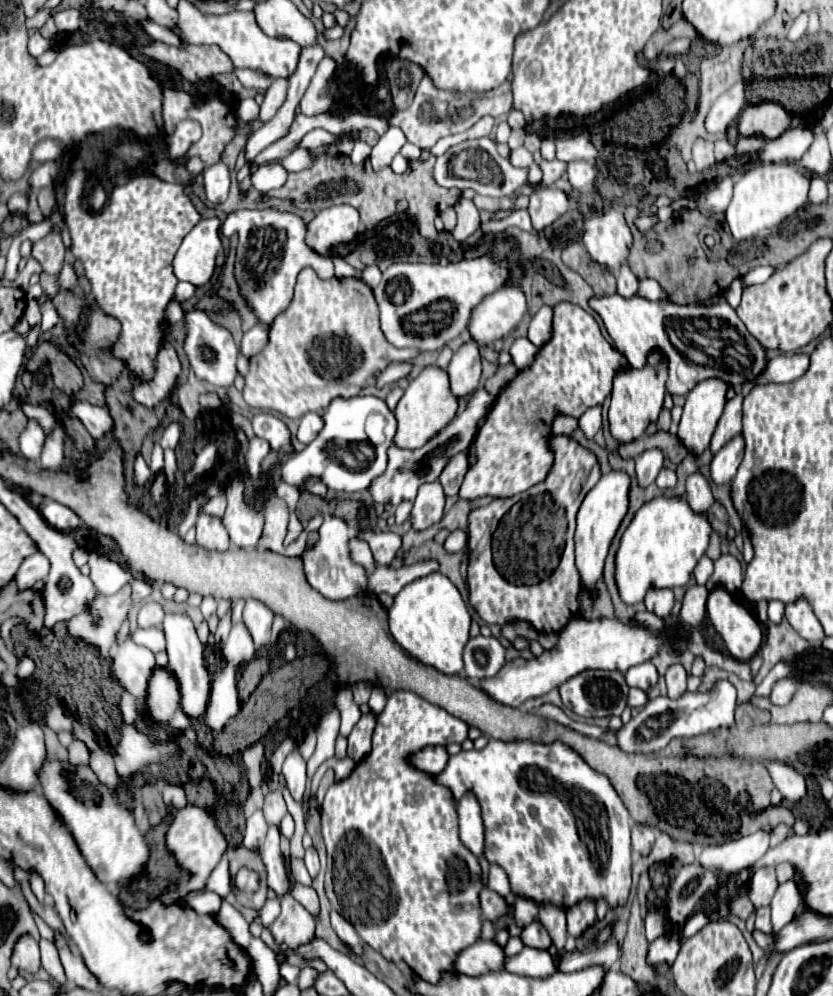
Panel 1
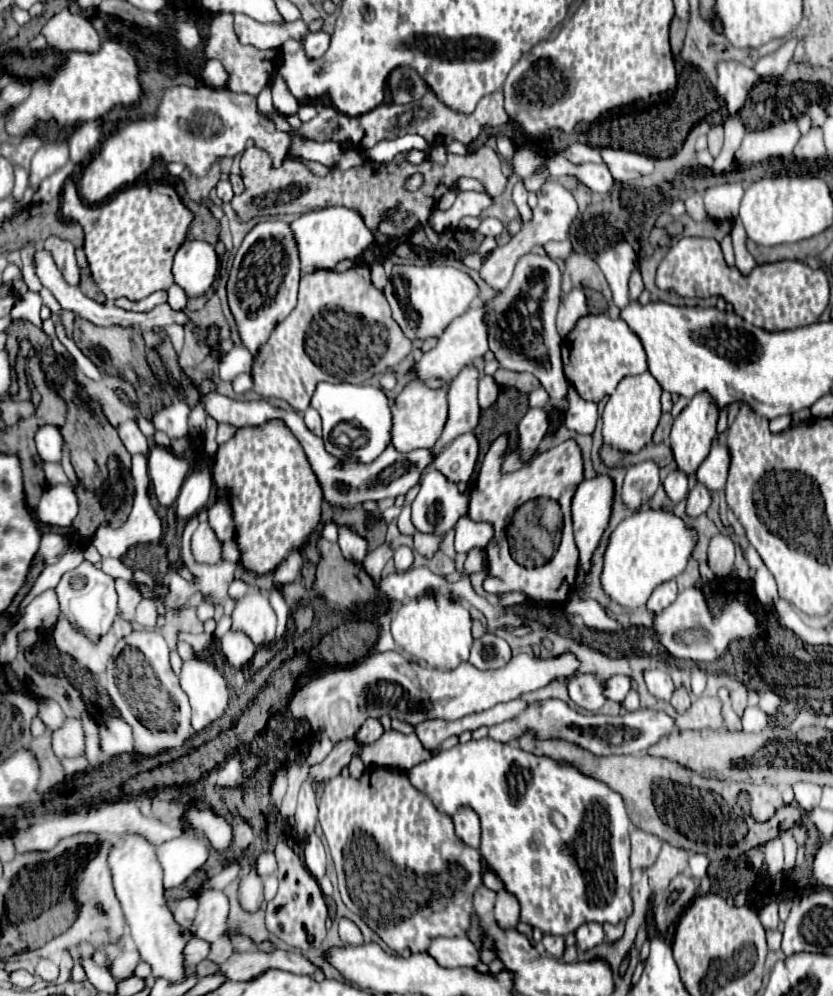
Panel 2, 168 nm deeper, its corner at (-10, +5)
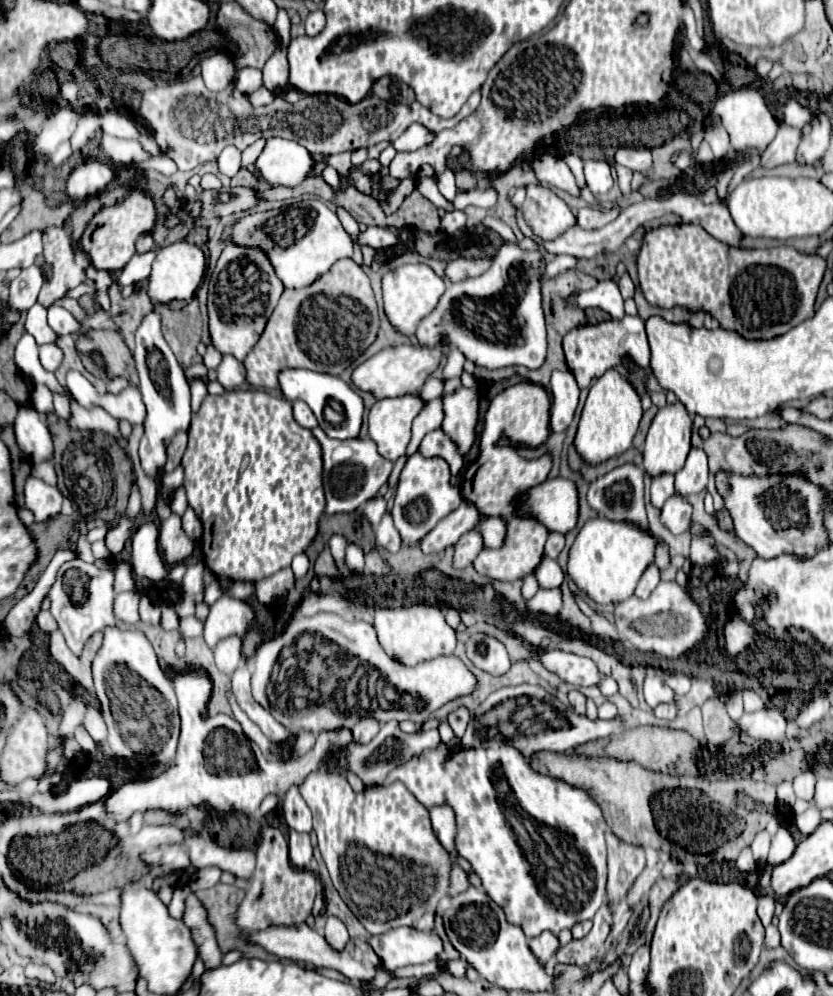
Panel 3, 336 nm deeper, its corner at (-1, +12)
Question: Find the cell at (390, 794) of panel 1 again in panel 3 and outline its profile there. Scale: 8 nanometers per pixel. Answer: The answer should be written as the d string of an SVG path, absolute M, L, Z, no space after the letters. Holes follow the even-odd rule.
M317 770L297 788L313 812L313 830L333 886L365 930L369 934L383 934L397 926L433 930L435 906L447 894L451 864L445 848L437 842L431 830L427 808L421 806L401 782L393 782L385 788L373 786L363 792L353 792L345 776Z

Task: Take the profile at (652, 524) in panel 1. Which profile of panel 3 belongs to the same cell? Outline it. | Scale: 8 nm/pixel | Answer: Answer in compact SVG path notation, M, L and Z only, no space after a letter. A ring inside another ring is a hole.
M593 518L577 532L567 558L567 574L577 590L587 594L597 604L617 604L633 596L643 570L653 562L655 540L625 522Z

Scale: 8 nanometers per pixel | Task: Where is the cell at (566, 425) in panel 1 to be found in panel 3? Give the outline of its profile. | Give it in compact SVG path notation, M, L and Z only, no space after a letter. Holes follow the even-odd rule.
M505 242L501 250L493 256L491 266L481 276L461 280L455 284L447 284L437 308L425 320L421 320L417 328L417 342L425 346L449 344L451 348L459 350L467 360L475 366L485 368L503 368L509 364L521 364L527 368L539 368L547 354L547 332L545 332L545 318L541 310L541 276L543 260L539 252L525 252L515 244Z

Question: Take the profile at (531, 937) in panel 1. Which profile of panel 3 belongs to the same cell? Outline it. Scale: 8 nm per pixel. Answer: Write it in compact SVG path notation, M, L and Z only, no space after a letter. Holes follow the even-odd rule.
M543 932L539 934L537 938L531 938L529 940L529 948L531 952L537 956L537 960L541 960L541 964L545 964L559 948L559 940L555 934L551 932Z

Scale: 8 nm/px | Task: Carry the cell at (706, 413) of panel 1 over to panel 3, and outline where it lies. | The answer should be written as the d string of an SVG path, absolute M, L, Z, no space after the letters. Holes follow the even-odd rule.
M681 402L667 404L665 408L661 408L651 422L645 444L643 444L643 470L645 470L645 474L655 478L659 474L679 472L685 464L689 450L691 450L691 430L693 430L693 420Z

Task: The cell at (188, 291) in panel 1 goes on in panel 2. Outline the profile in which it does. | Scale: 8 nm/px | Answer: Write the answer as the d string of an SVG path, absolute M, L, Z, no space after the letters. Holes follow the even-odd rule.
M172 285L168 289L168 303L172 309L184 309L186 301L188 301L188 295L186 295L186 291L182 291L182 287Z

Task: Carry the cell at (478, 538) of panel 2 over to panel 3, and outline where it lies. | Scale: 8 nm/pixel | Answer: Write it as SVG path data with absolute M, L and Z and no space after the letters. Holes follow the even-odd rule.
M501 516L483 518L479 524L479 532L483 534L487 548L501 548L505 540L505 520L501 520Z

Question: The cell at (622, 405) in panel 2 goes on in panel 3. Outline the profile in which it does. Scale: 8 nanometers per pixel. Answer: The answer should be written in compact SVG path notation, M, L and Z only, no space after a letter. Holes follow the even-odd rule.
M607 370L589 388L589 396L585 400L577 434L573 440L577 454L587 464L601 464L601 460L621 456L631 446L631 440L639 428L641 416L643 416L641 398L633 390L633 386L619 372Z

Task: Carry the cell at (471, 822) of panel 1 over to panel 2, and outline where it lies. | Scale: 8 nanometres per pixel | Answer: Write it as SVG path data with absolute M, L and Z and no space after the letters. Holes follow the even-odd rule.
M460 807L454 815L454 825L456 825L456 835L470 847L478 849L480 843L480 819L474 809L470 807Z

